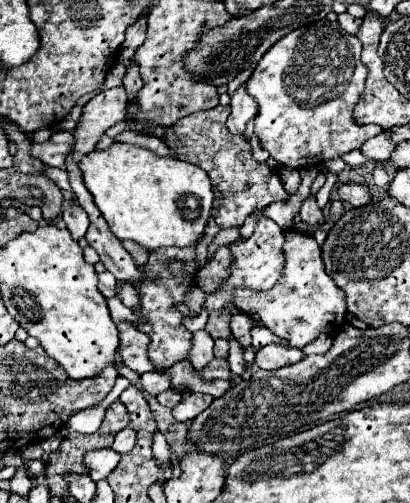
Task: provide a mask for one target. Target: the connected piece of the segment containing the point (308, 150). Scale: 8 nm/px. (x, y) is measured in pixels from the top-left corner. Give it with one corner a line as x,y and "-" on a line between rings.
338,23
300,27
268,49
248,79
248,93
258,103
254,131
260,137
260,145
272,159
292,169
316,167
326,159
338,159
352,149
360,149
364,141
382,133
378,125
356,125
352,119
354,105
358,103
366,81
366,65
360,61
360,51
360,39
340,29

